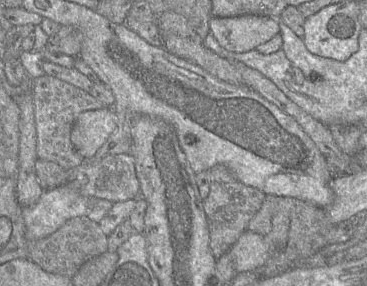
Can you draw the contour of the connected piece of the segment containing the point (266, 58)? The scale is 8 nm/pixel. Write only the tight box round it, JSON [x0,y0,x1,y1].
[203,32,293,98]

